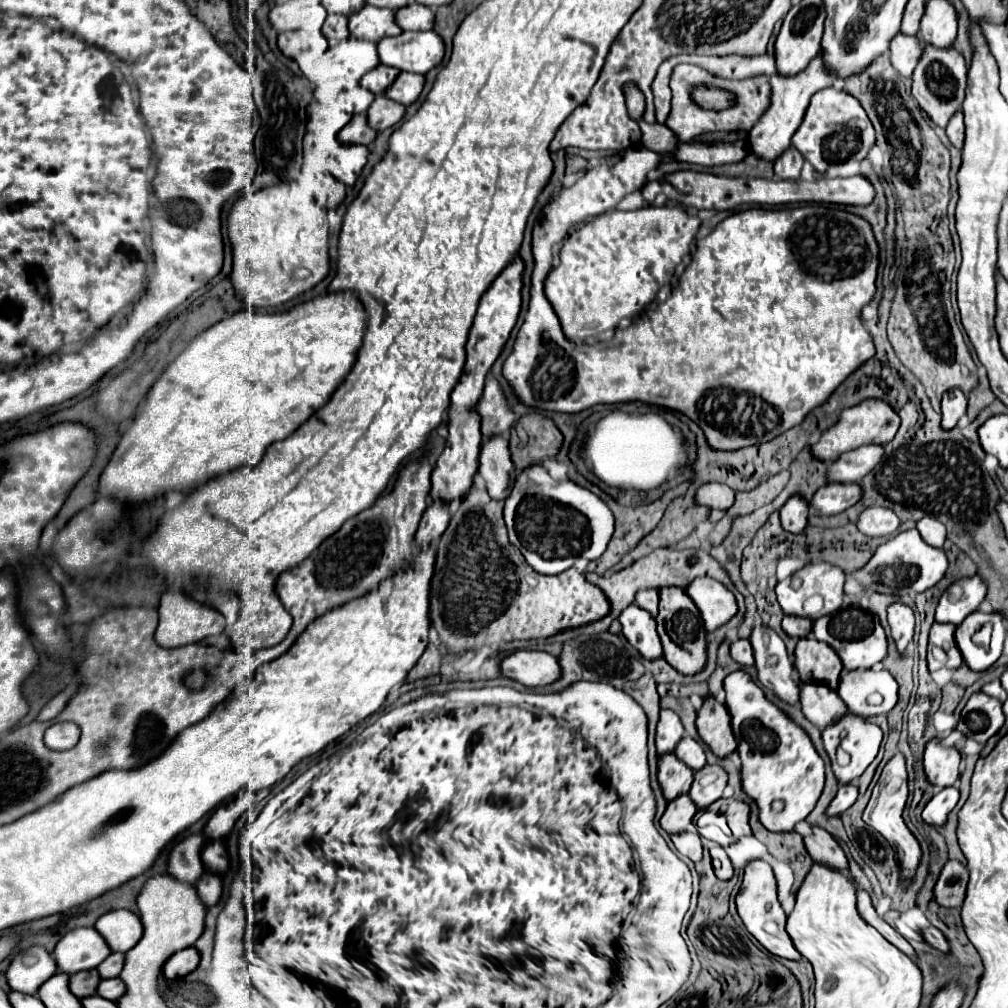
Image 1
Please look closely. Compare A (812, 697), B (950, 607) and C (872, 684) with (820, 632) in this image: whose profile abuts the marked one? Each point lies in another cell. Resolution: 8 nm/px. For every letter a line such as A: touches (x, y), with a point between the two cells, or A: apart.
A: apart
B: apart
C: touches (862, 669)

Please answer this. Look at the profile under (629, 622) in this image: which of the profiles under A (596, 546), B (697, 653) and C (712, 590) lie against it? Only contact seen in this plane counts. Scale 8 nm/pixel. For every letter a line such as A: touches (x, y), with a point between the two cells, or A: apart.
A: apart
B: touches (659, 637)
C: apart

